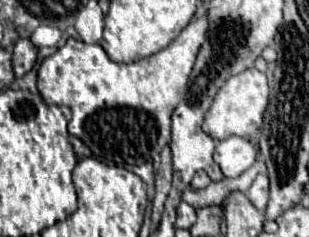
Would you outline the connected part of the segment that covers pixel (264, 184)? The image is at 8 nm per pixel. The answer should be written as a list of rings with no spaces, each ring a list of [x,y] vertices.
[[[259,173],[253,181],[253,185],[249,187],[247,191],[247,197],[249,201],[259,209],[259,211],[265,211],[267,207],[267,197],[269,197],[269,179],[265,173]]]

